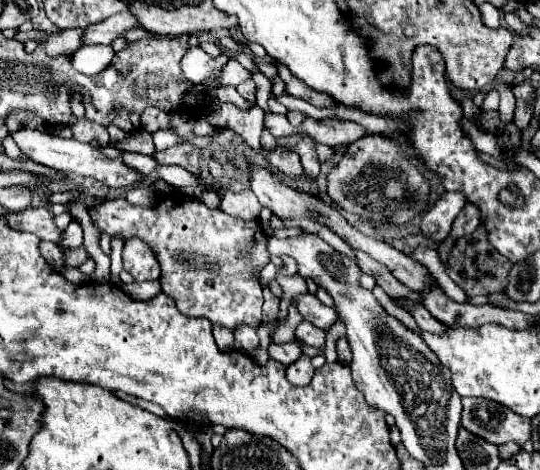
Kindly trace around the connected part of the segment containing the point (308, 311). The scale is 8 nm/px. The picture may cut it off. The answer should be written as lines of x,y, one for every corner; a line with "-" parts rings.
311,294
297,296
297,298
295,298
295,306
299,308
301,316
303,316
307,322
315,324
315,326
321,328
321,330
329,330
329,328
339,320
335,308
323,306
323,304
321,304
315,296
311,296

